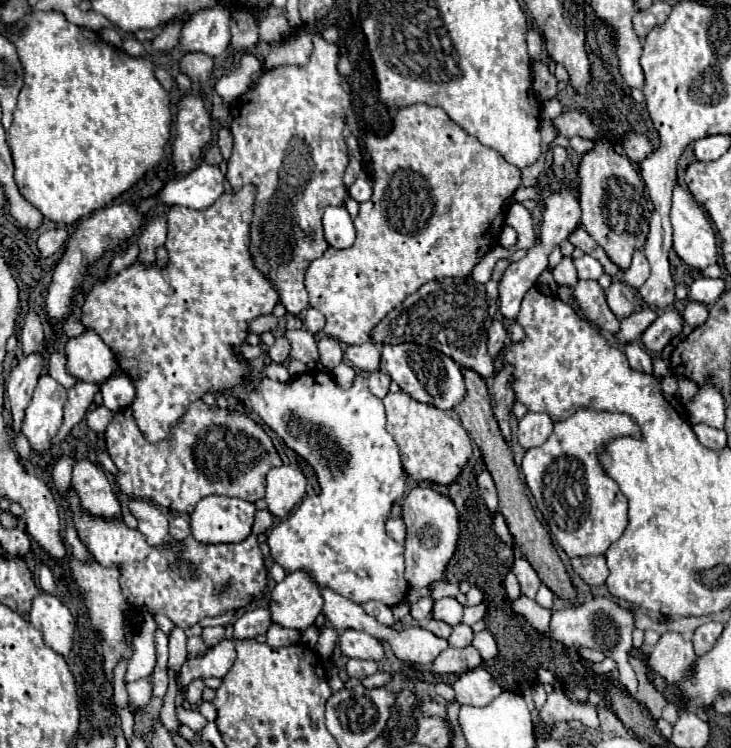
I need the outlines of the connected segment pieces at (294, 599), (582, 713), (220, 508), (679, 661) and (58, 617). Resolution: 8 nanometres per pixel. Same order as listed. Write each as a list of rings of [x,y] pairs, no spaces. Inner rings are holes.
[[[292,572],[278,582],[270,594],[272,622],[282,628],[306,630],[322,610],[320,588],[306,572]]]
[[[554,690],[548,696],[548,702],[540,710],[540,720],[544,724],[554,722],[568,722],[568,720],[580,720],[588,730],[600,732],[600,720],[598,712],[592,706],[586,706],[584,702],[570,702],[564,692]]]
[[[206,496],[190,514],[192,536],[204,544],[228,544],[248,538],[256,506],[228,496]]]
[[[666,632],[660,636],[652,654],[648,656],[650,668],[670,684],[680,684],[688,678],[692,662],[696,660],[690,640],[684,640],[678,632]]]
[[[38,594],[32,602],[30,624],[38,628],[44,636],[44,642],[64,658],[72,652],[76,622],[70,610],[52,594]]]

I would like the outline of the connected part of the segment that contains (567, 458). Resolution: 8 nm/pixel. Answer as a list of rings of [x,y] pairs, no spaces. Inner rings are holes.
[[[580,408],[566,420],[554,424],[550,438],[542,446],[528,448],[524,454],[522,472],[526,484],[550,532],[570,558],[606,554],[608,546],[612,546],[628,526],[628,500],[620,494],[620,486],[604,474],[604,466],[600,466],[604,446],[628,434],[632,434],[632,438],[640,434],[640,426],[632,422],[632,416]]]

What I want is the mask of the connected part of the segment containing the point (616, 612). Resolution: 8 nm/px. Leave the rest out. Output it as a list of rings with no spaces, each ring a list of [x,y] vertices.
[[[594,598],[586,604],[558,610],[552,614],[552,622],[550,622],[552,640],[562,642],[564,646],[586,646],[592,650],[600,650],[606,658],[612,658],[620,672],[620,678],[618,678],[620,686],[634,696],[638,688],[638,680],[628,662],[628,654],[632,650],[632,630],[634,630],[634,614],[620,608],[616,602],[608,598]]]

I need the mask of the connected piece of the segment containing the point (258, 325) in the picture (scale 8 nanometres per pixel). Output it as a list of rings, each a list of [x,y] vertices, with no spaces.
[[[266,314],[266,316],[258,316],[256,320],[252,320],[248,330],[254,334],[264,334],[264,332],[272,332],[276,326],[278,326],[278,318],[274,314]]]

